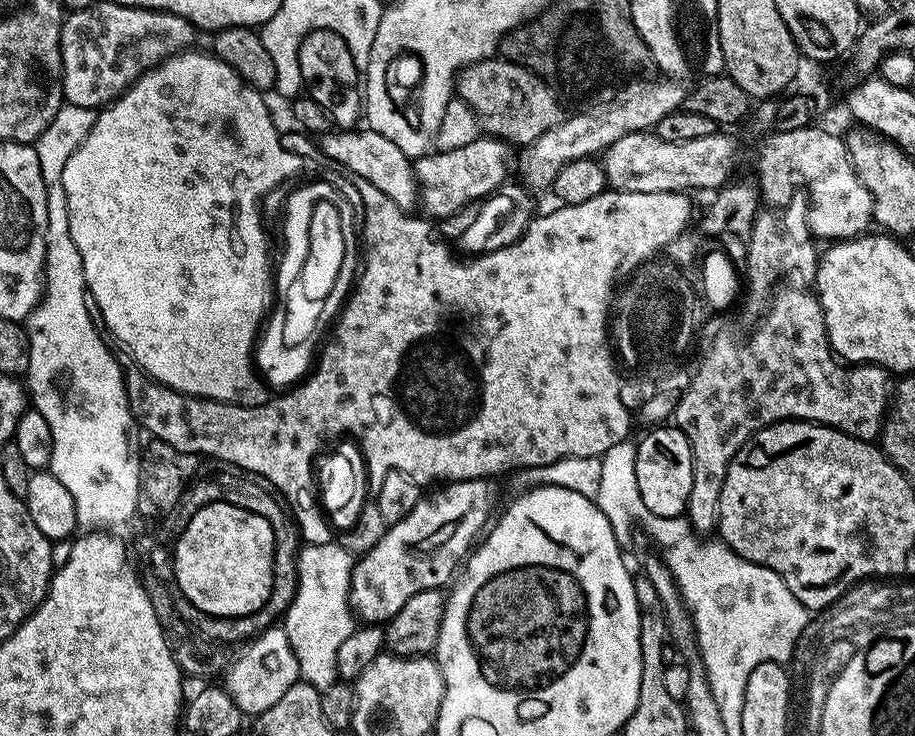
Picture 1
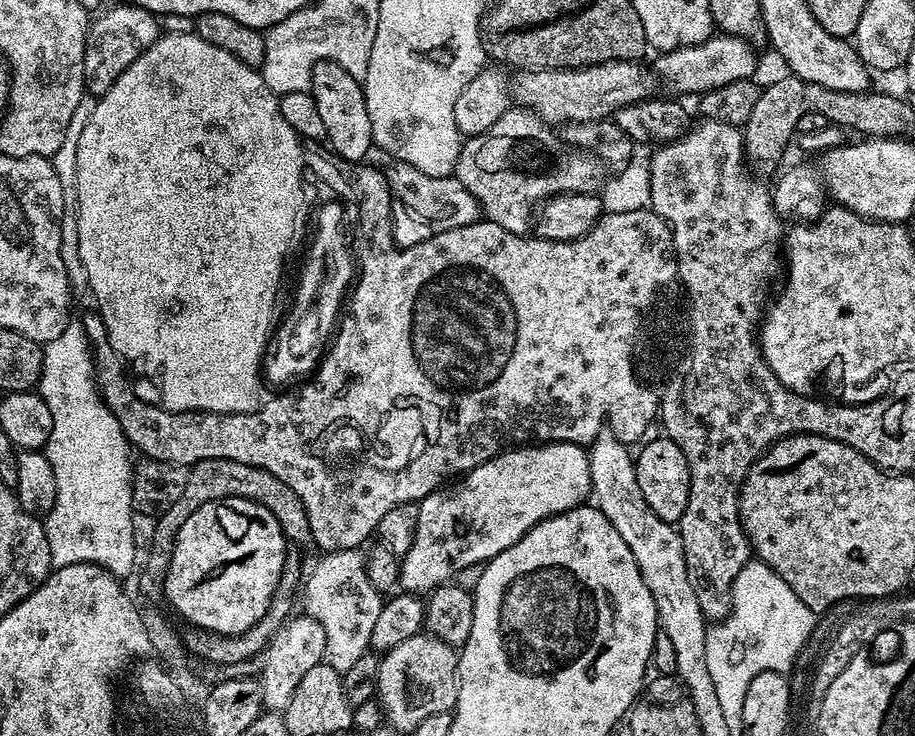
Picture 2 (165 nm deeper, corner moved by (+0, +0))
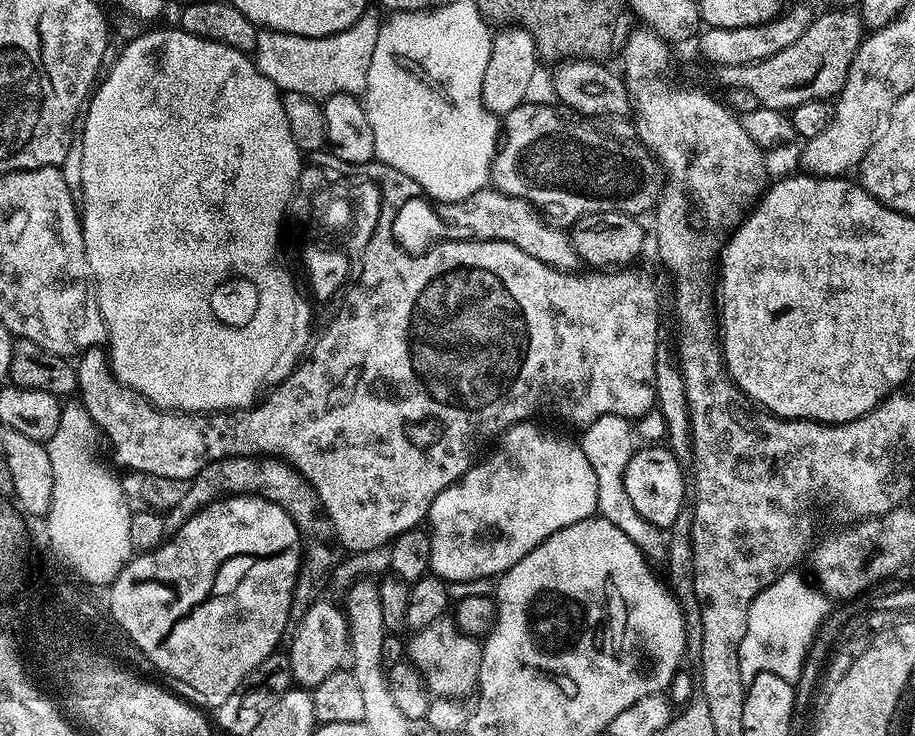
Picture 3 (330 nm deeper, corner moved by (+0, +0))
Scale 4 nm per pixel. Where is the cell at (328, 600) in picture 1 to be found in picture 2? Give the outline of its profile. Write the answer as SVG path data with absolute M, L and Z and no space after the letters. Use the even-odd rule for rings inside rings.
M355 548L321 555L316 569L309 576L307 573L302 584L303 611L323 627L326 636L323 663L341 674L369 651L371 631L383 608L381 593L366 578L364 557L365 553Z

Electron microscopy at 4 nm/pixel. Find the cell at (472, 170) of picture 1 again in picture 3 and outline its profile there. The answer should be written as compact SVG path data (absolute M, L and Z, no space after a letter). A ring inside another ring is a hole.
M525 102L520 104L514 110L510 110L508 115L502 120L502 139L499 141L495 156L490 160L490 184L491 187L505 192L511 196L517 196L523 200L529 200L533 206L542 210L543 215L551 223L557 226L571 226L581 216L594 215L596 212L624 212L626 215L640 218L643 212L651 213L656 207L656 201L660 199L660 190L662 187L662 173L655 156L639 142L621 142L602 134L595 126L588 128L584 124L567 124L558 113L552 108L547 108L544 104L532 104Z

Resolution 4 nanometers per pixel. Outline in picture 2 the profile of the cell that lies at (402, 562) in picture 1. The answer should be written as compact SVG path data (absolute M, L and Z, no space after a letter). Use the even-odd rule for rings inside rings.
M579 444L516 446L456 482L453 488L441 486L419 501L414 542L400 560L398 584L405 593L431 593L459 572L487 564L538 522L581 507L592 492L588 454Z

